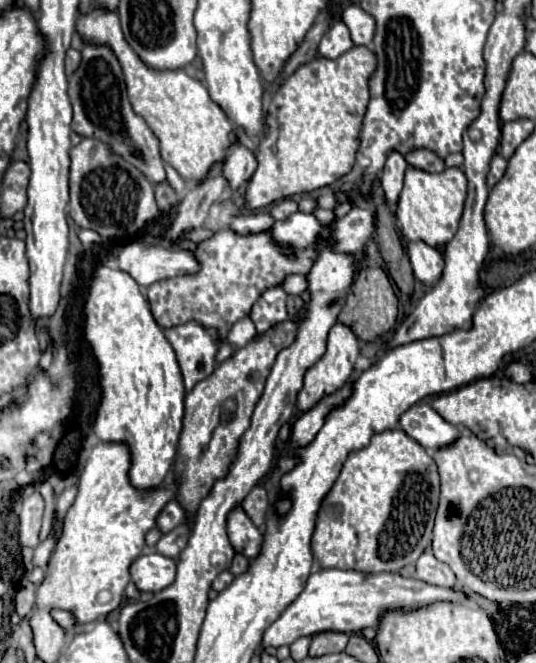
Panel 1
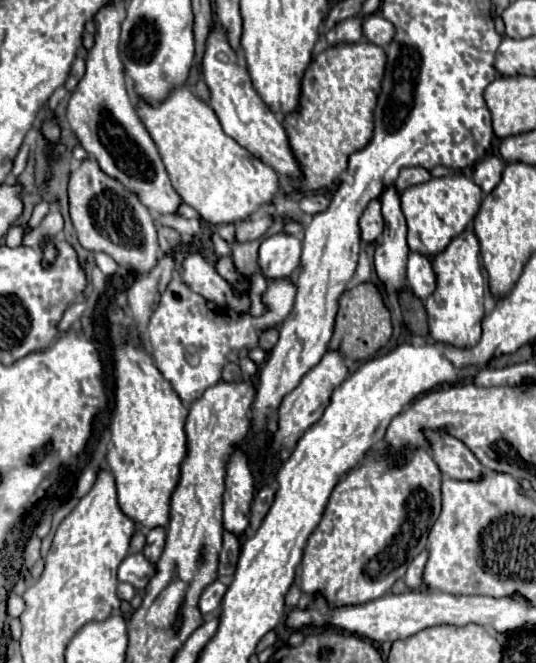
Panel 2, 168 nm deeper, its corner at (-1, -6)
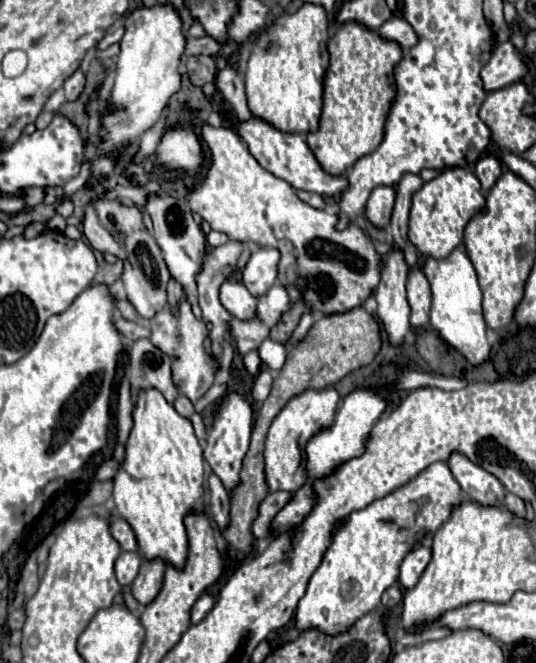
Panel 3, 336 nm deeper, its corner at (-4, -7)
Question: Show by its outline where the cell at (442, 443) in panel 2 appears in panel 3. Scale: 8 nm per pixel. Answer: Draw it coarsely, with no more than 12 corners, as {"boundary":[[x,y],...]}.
{"boundary":[[462,453],[448,467],[470,499],[504,501],[502,483]]}

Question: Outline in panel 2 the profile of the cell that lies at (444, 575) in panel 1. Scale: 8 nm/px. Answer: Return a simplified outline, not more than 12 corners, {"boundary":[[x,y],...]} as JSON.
{"boundary":[[423,550],[407,568],[405,584],[411,590],[423,586],[427,552]]}

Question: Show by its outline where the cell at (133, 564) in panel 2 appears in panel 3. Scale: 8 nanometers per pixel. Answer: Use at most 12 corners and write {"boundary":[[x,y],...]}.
{"boundary":[[120,553],[114,569],[122,587],[136,579],[142,557]]}

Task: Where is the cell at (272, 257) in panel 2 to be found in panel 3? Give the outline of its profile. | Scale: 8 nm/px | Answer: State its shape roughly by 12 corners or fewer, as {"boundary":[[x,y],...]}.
{"boundary":[[254,249],[242,283],[254,297],[276,283],[278,249]]}

